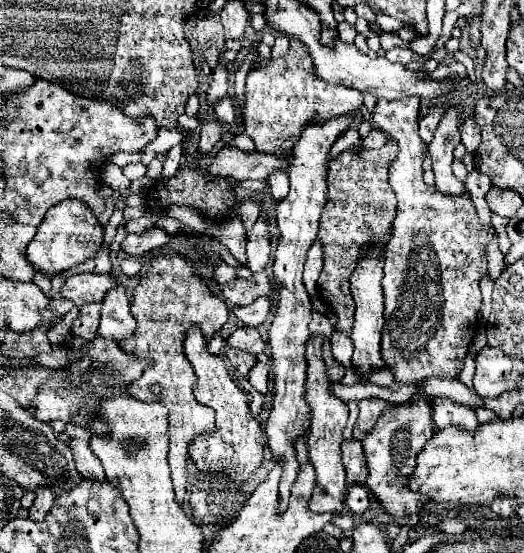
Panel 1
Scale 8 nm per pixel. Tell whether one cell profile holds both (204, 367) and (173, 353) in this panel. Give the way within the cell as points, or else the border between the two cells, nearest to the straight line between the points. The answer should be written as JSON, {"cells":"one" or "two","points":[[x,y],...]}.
{"cells":"two","points":[[194,393],[197,376],[184,352],[184,340],[187,333],[191,331]]}

